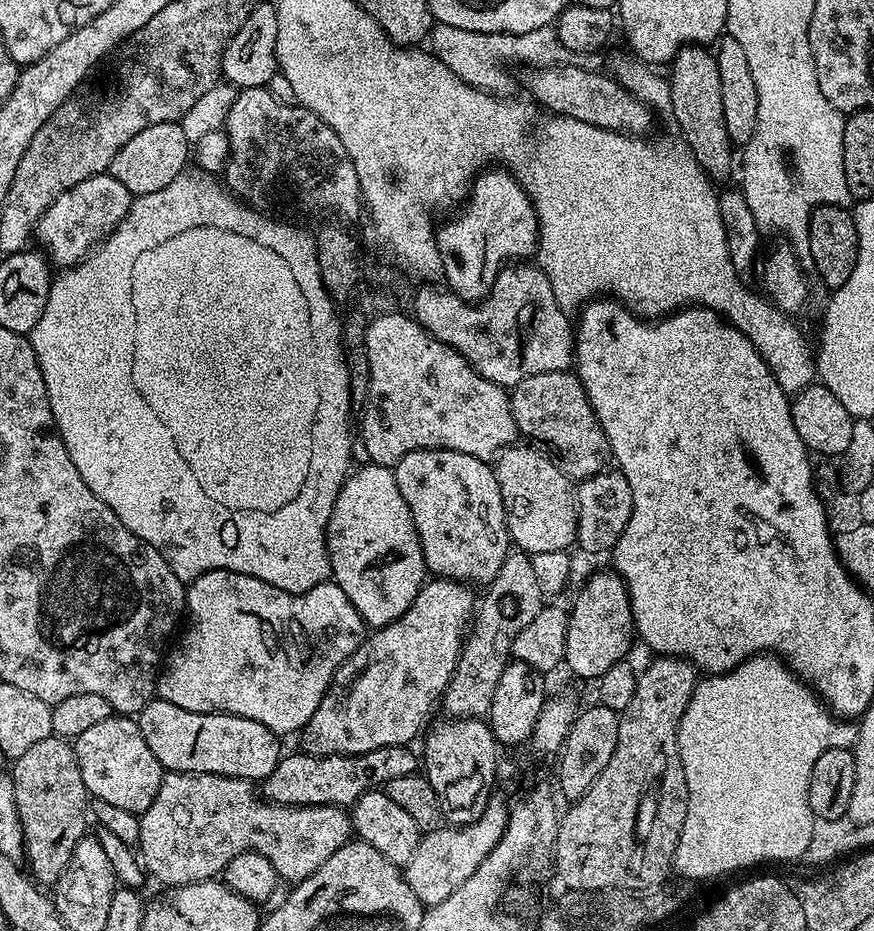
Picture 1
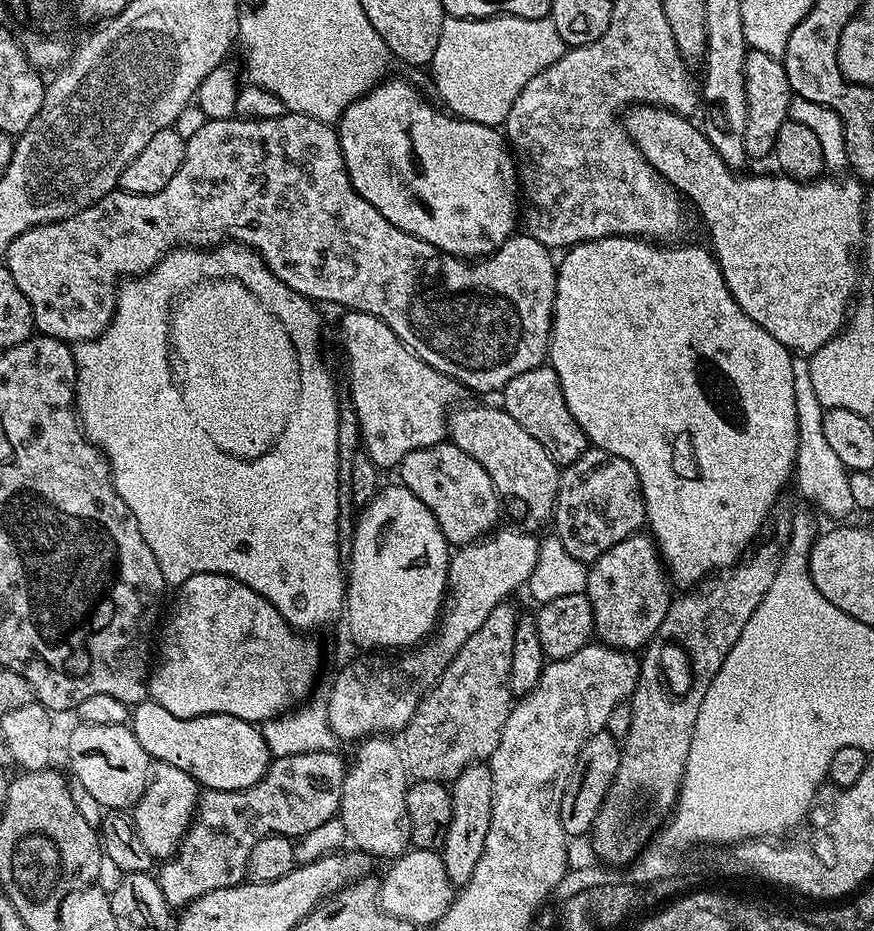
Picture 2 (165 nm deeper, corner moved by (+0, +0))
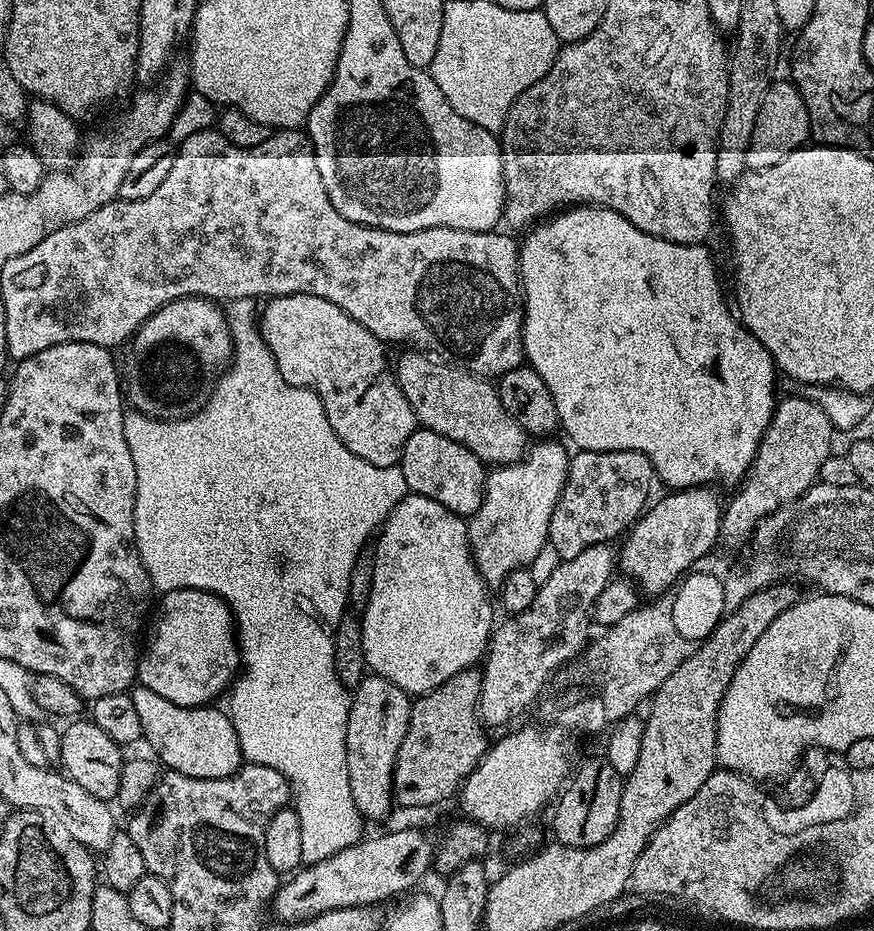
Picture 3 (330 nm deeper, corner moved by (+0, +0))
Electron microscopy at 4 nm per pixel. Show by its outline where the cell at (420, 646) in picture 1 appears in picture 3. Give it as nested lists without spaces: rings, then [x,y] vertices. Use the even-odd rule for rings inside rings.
[[[544,438],[539,442],[533,443],[529,447],[523,460],[519,460],[516,464],[502,464],[493,467],[487,473],[484,481],[484,497],[482,498],[482,506],[478,506],[478,510],[468,520],[468,541],[470,542],[470,550],[472,557],[476,563],[476,569],[480,571],[480,577],[484,583],[489,586],[503,585],[504,579],[508,574],[519,568],[527,568],[534,562],[534,557],[538,554],[538,550],[542,550],[542,546],[548,543],[548,527],[550,526],[550,514],[554,514],[554,506],[558,502],[558,498],[562,494],[562,486],[566,482],[566,474],[568,473],[568,462],[570,459],[570,452],[567,452],[560,444],[555,444],[555,439]]]

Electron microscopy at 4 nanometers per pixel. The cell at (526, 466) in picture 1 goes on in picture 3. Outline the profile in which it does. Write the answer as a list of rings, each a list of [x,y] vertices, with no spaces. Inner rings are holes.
[[[404,351],[408,352],[394,360],[396,384],[423,427],[466,446],[485,466],[516,464],[524,459],[530,437],[502,406],[497,385],[491,379],[441,362],[427,352]]]

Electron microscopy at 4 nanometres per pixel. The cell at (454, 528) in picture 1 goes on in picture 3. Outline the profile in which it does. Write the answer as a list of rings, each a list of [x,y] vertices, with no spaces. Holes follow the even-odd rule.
[[[420,426],[410,434],[398,467],[406,478],[409,493],[434,498],[442,502],[446,510],[459,516],[470,518],[482,506],[486,466],[466,446],[438,434],[434,430]]]

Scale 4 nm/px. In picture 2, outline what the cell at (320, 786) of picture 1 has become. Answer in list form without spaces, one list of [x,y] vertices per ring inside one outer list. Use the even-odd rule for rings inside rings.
[[[333,750],[278,756],[254,786],[225,792],[205,791],[199,797],[196,815],[180,851],[159,865],[160,872],[158,868],[160,889],[169,909],[182,910],[210,894],[210,890],[245,883],[250,850],[262,838],[277,834],[299,838],[310,830],[318,830],[326,821],[337,819],[349,769],[338,753]]]

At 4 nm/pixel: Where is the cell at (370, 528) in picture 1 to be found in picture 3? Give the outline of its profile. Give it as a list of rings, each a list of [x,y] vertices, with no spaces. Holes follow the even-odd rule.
[[[409,494],[394,506],[374,544],[374,578],[369,601],[359,617],[362,653],[369,673],[394,682],[413,697],[433,692],[442,682],[483,661],[494,631],[489,585],[480,577],[468,541],[468,520],[426,498]]]

